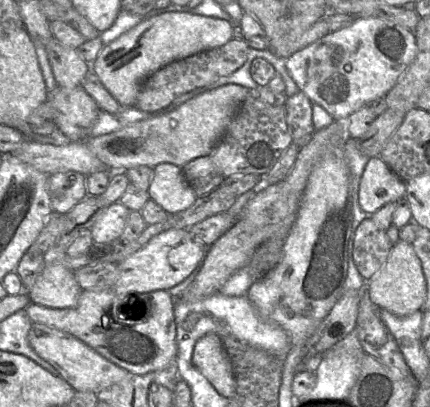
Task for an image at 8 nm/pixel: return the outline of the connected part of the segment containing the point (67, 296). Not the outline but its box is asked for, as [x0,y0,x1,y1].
[27,263,81,309]

